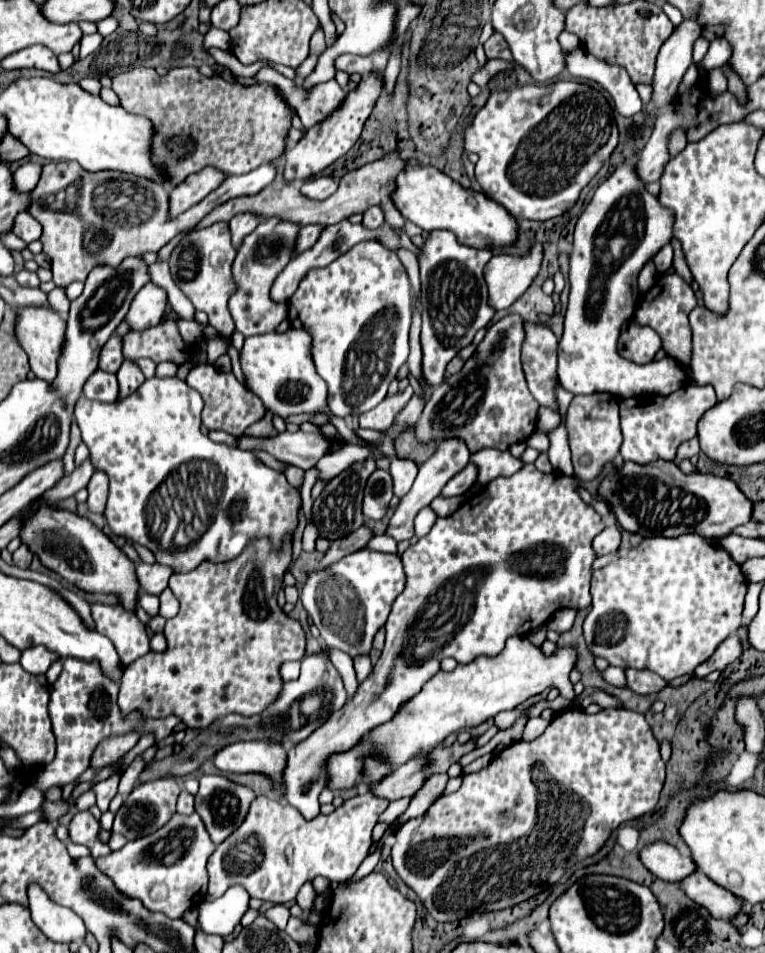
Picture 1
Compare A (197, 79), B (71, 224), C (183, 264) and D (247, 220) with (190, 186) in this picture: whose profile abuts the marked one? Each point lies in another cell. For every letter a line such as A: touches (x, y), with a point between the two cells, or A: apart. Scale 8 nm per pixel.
A: touches (199, 170)
B: touches (195, 204)
C: apart
D: apart

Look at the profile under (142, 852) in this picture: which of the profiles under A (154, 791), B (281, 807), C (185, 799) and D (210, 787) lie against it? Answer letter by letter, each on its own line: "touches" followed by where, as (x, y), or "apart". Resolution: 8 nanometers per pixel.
A: touches (154, 831)
B: touches (207, 871)
C: touches (184, 814)
D: touches (205, 827)

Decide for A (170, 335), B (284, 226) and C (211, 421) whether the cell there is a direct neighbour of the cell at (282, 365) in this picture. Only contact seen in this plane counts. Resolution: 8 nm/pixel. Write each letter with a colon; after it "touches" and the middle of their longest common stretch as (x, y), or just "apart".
A: apart
B: touches (260, 334)
C: touches (257, 397)

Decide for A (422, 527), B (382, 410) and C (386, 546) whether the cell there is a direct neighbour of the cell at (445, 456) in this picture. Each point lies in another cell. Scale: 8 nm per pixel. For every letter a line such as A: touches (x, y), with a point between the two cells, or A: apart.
A: touches (414, 518)
B: apart
C: touches (392, 536)

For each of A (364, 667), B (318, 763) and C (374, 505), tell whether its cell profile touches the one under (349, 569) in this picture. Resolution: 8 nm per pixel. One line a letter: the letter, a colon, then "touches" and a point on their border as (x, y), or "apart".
A: touches (361, 654)
B: touches (402, 589)
C: apart

